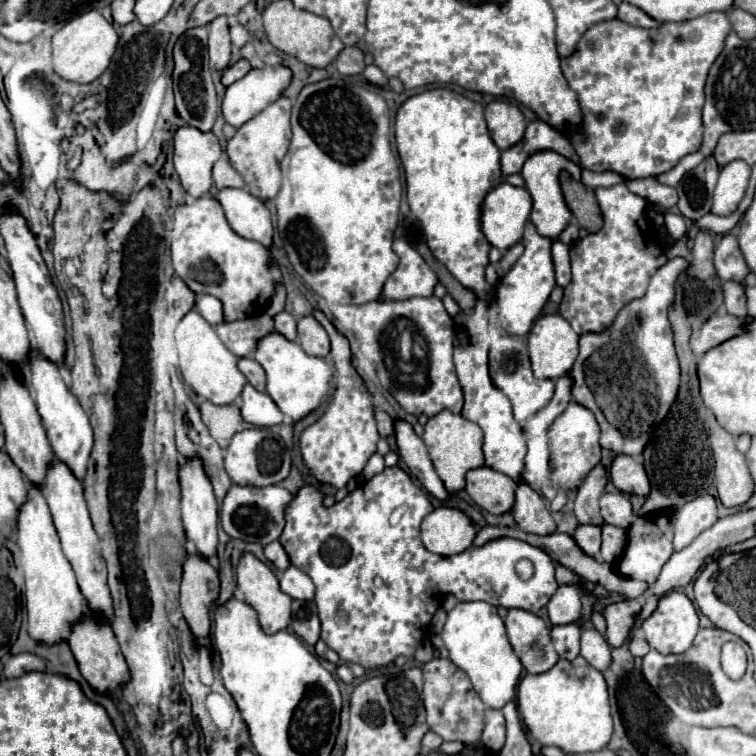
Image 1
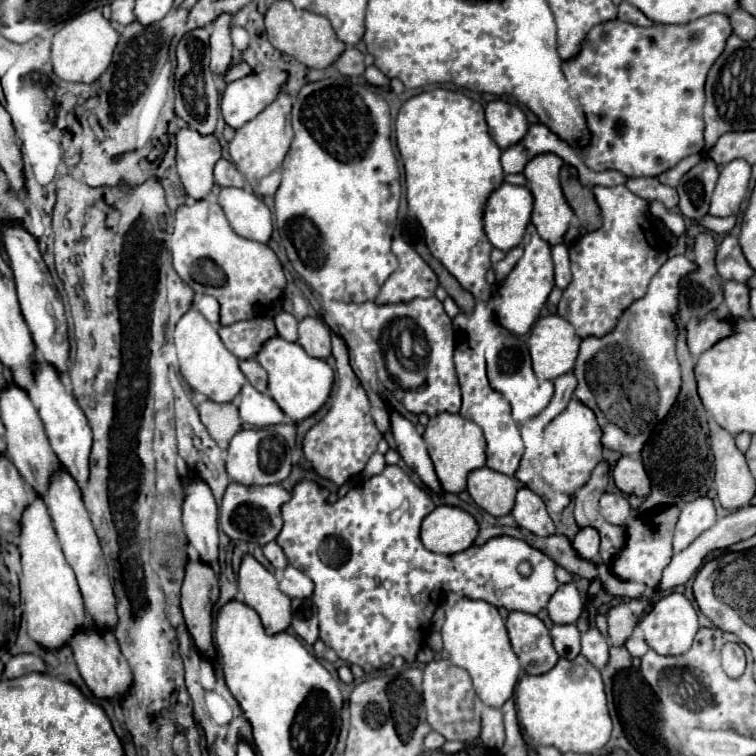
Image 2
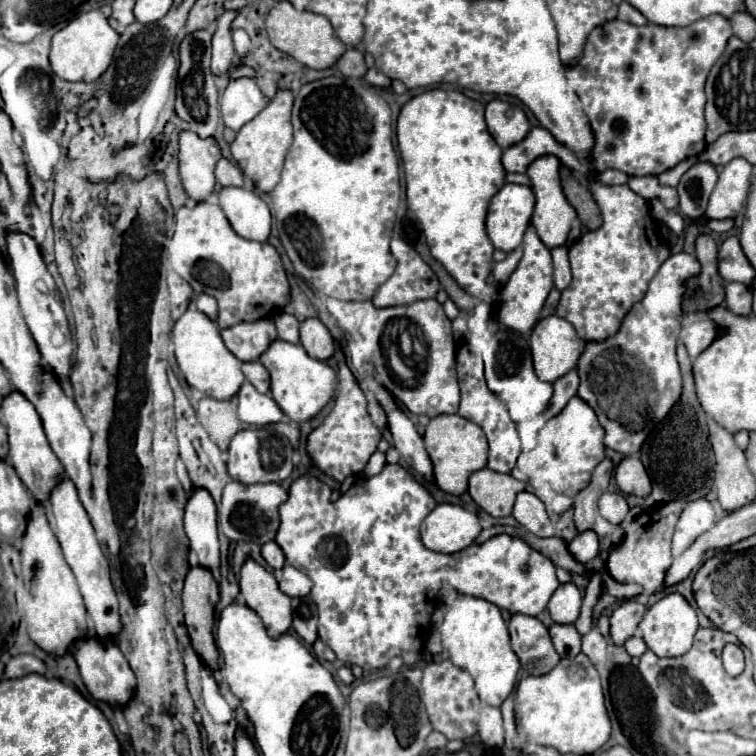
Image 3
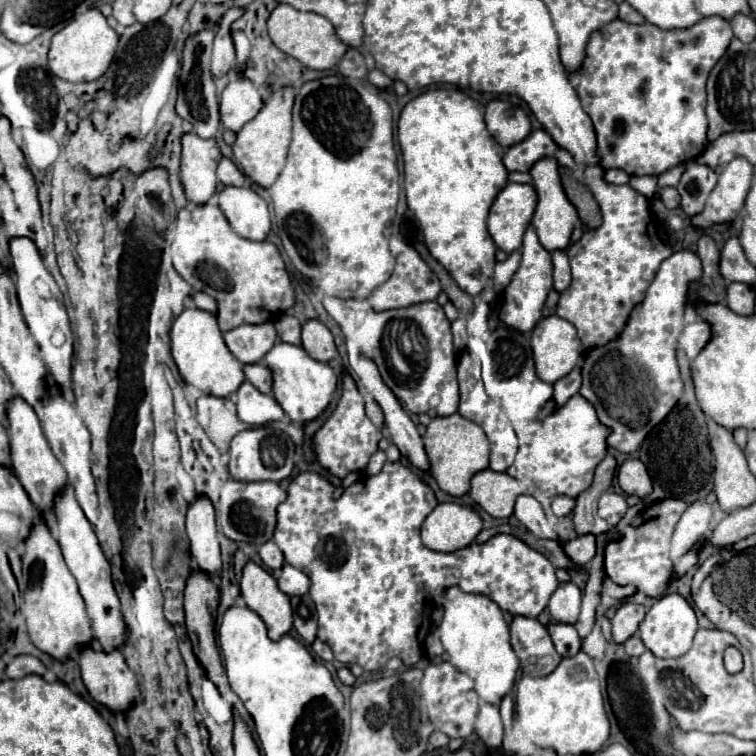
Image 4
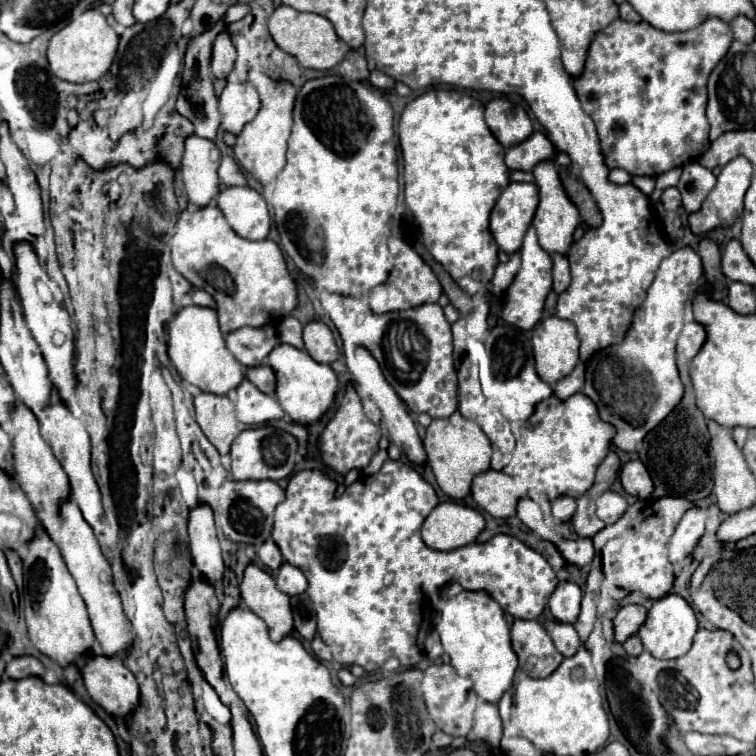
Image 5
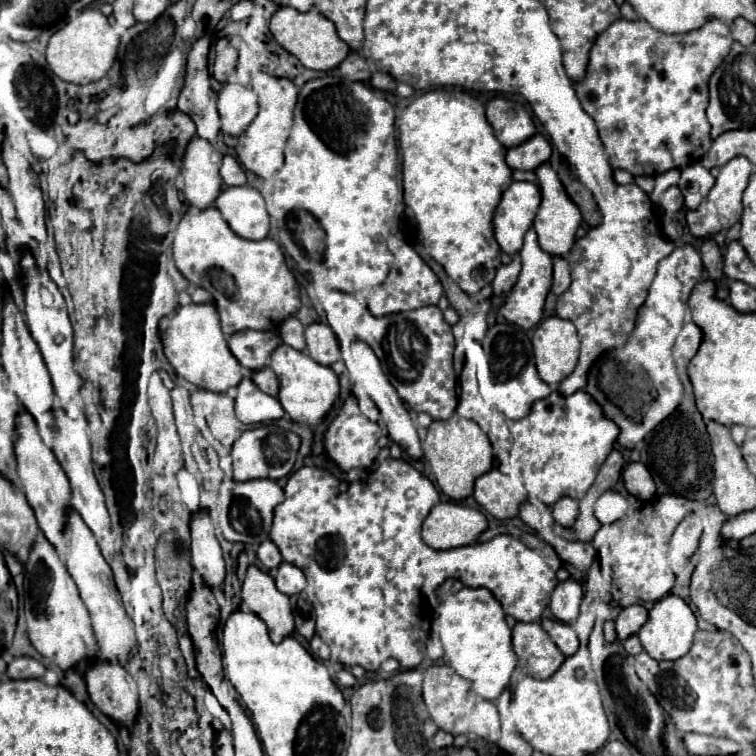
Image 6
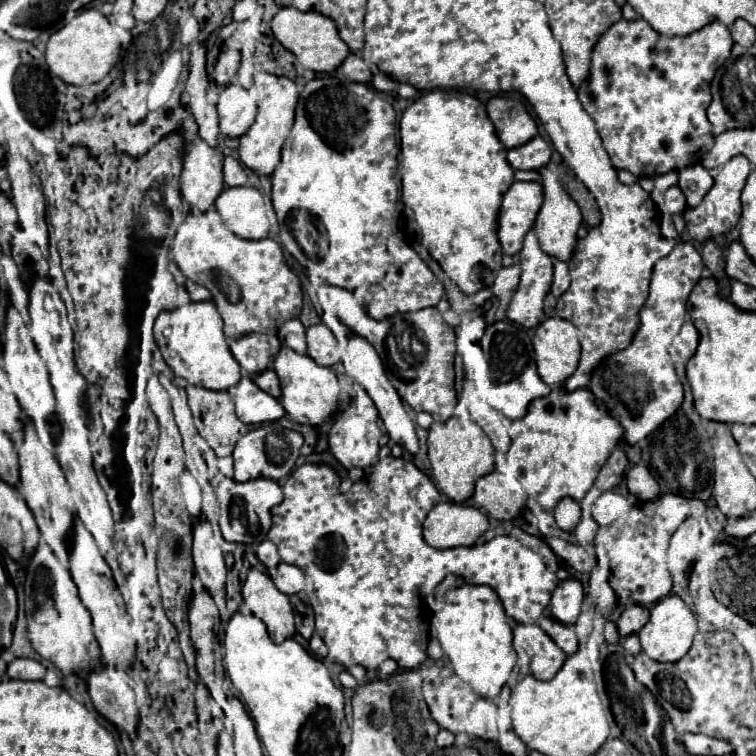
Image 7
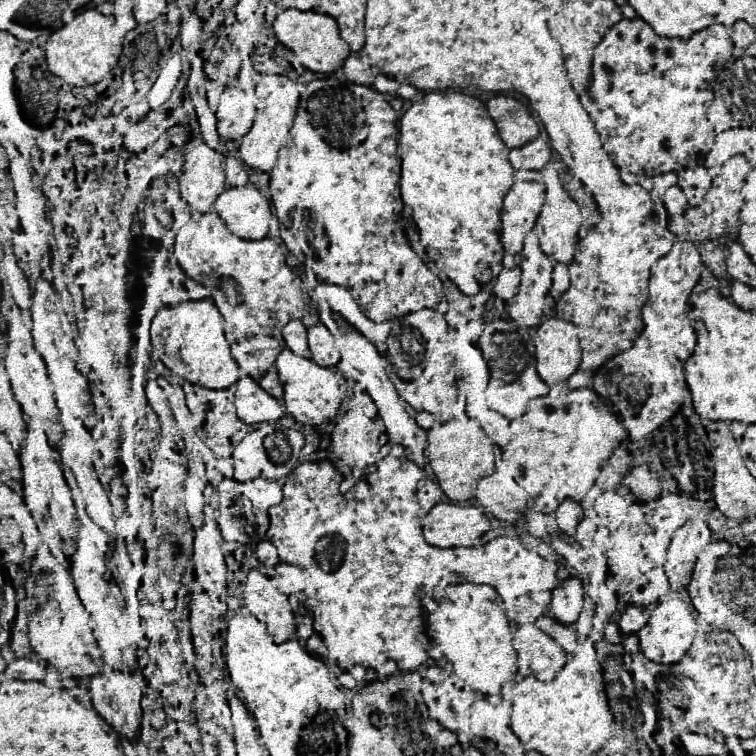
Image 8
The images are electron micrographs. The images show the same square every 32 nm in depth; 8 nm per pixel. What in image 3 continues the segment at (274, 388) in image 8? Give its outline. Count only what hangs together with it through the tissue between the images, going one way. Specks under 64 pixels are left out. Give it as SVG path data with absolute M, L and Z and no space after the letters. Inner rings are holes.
M250 360L248 364L242 364L242 372L246 376L246 380L262 394L268 394L270 388L270 376L268 370L258 362L258 360Z

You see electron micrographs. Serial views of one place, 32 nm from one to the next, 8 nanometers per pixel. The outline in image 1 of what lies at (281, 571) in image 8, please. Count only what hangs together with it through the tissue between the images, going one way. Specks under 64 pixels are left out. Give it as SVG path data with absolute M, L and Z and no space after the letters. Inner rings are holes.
M296 566L280 574L280 590L294 600L314 600L314 582Z

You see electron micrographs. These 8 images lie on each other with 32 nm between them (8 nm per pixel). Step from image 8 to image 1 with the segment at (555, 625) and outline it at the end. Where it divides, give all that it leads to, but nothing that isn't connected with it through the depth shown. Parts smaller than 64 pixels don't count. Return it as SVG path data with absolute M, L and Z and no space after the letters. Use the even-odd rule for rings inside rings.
M566 624L566 626L554 626L550 636L554 650L558 652L560 658L564 660L574 660L580 654L580 628L576 624Z

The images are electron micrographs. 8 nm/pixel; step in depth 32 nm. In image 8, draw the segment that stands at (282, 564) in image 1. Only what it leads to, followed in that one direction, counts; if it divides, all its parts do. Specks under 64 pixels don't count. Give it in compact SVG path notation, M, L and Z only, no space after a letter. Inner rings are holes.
M266 538L258 544L256 548L256 554L258 554L258 560L266 566L266 568L274 568L278 562L280 562L280 556L278 556L278 550L276 546Z

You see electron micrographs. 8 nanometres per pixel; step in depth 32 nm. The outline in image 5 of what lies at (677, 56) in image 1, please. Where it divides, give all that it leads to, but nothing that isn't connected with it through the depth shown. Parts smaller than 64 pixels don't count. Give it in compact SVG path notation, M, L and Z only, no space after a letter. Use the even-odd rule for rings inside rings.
M716 16L684 32L664 32L648 22L632 24L616 18L592 36L586 64L580 74L572 76L572 86L576 88L582 108L596 124L600 150L608 168L622 168L632 176L660 176L668 168L692 162L706 152L710 144L706 120L706 82L732 40L734 36L730 24Z

